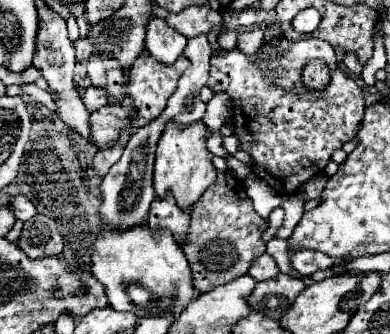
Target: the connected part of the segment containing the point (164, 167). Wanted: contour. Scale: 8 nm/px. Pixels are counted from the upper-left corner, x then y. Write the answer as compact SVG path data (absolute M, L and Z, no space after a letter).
M203 120L179 126L179 122L167 122L159 142L155 158L155 194L163 196L167 190L175 194L175 200L181 208L193 206L201 194L215 182L217 168L213 166L215 154L207 150L207 126Z

